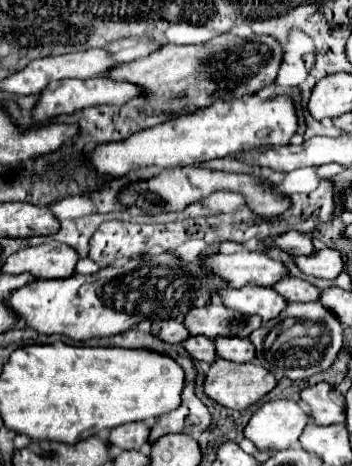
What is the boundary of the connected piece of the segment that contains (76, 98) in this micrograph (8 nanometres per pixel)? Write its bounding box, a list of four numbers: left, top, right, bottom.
[34,76,140,122]

